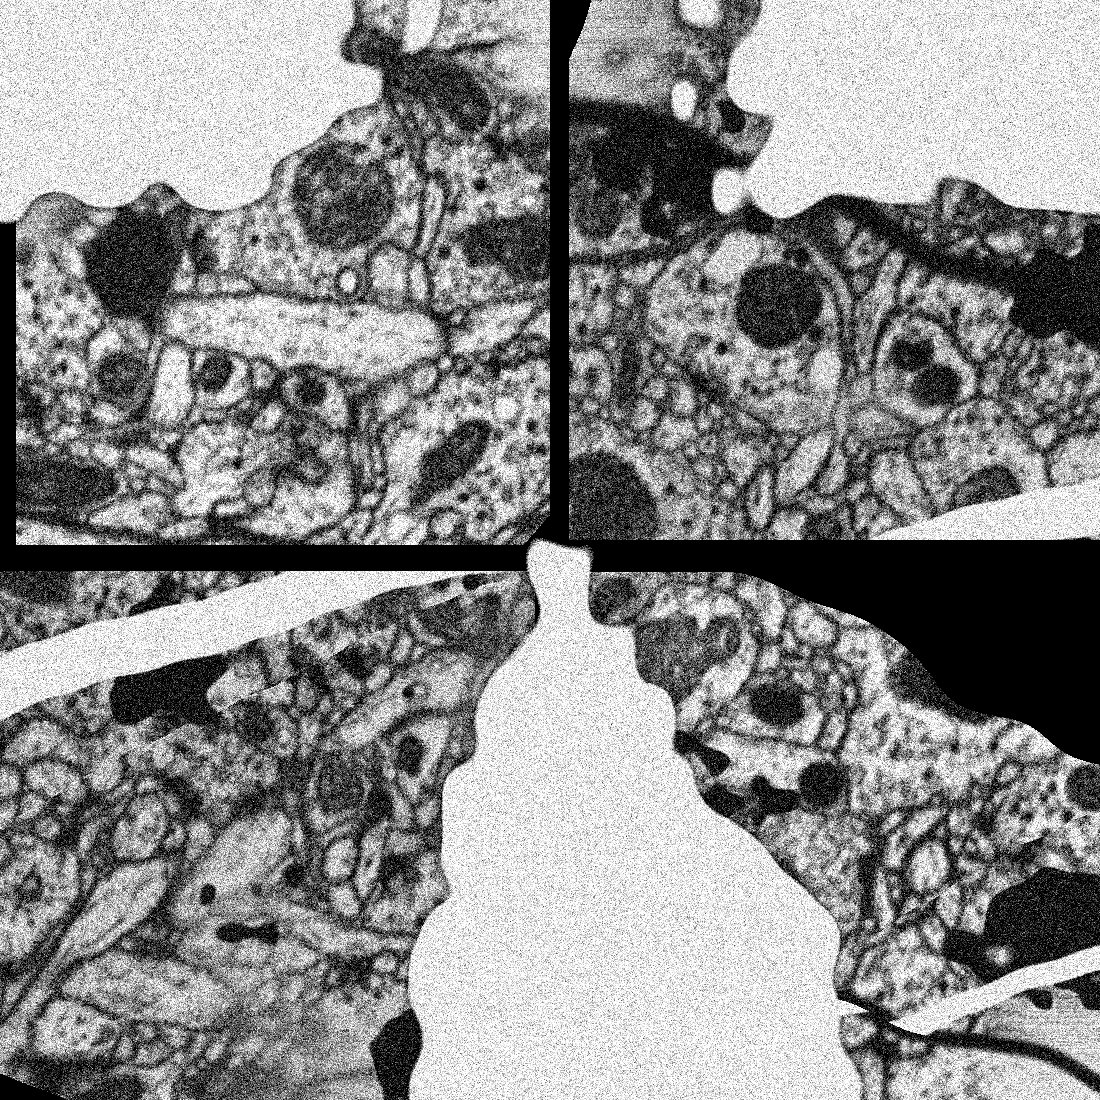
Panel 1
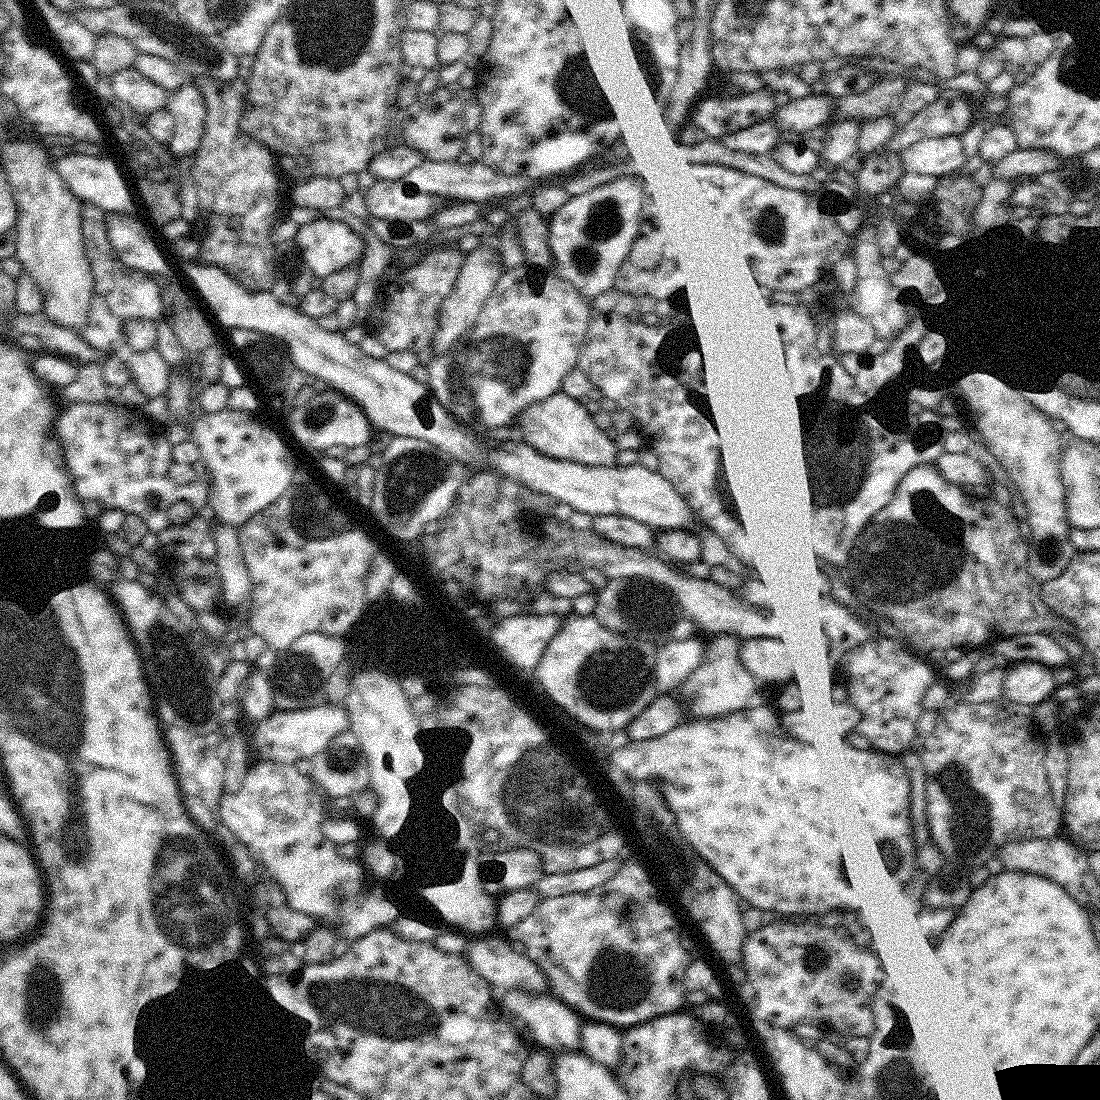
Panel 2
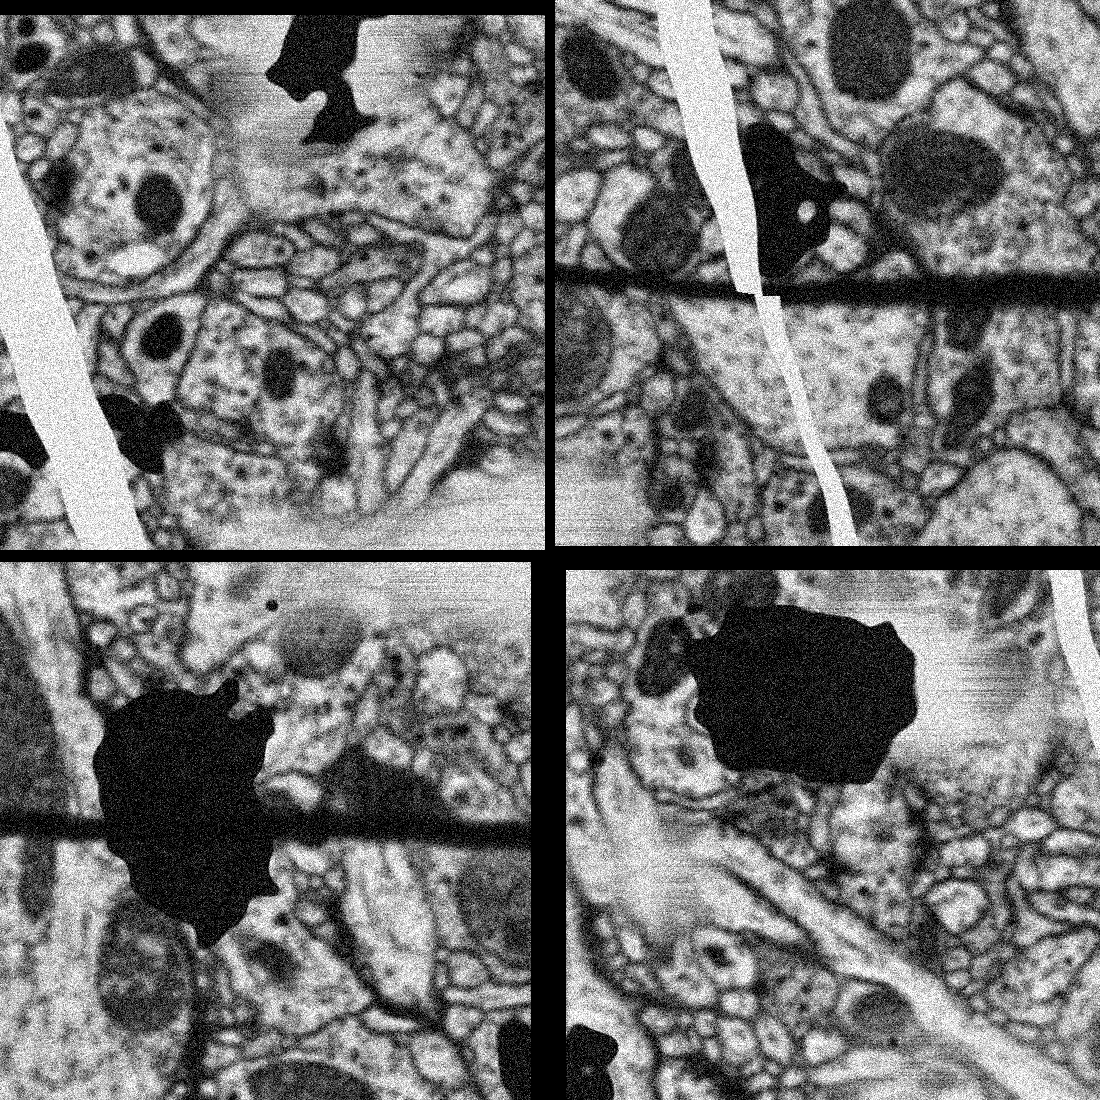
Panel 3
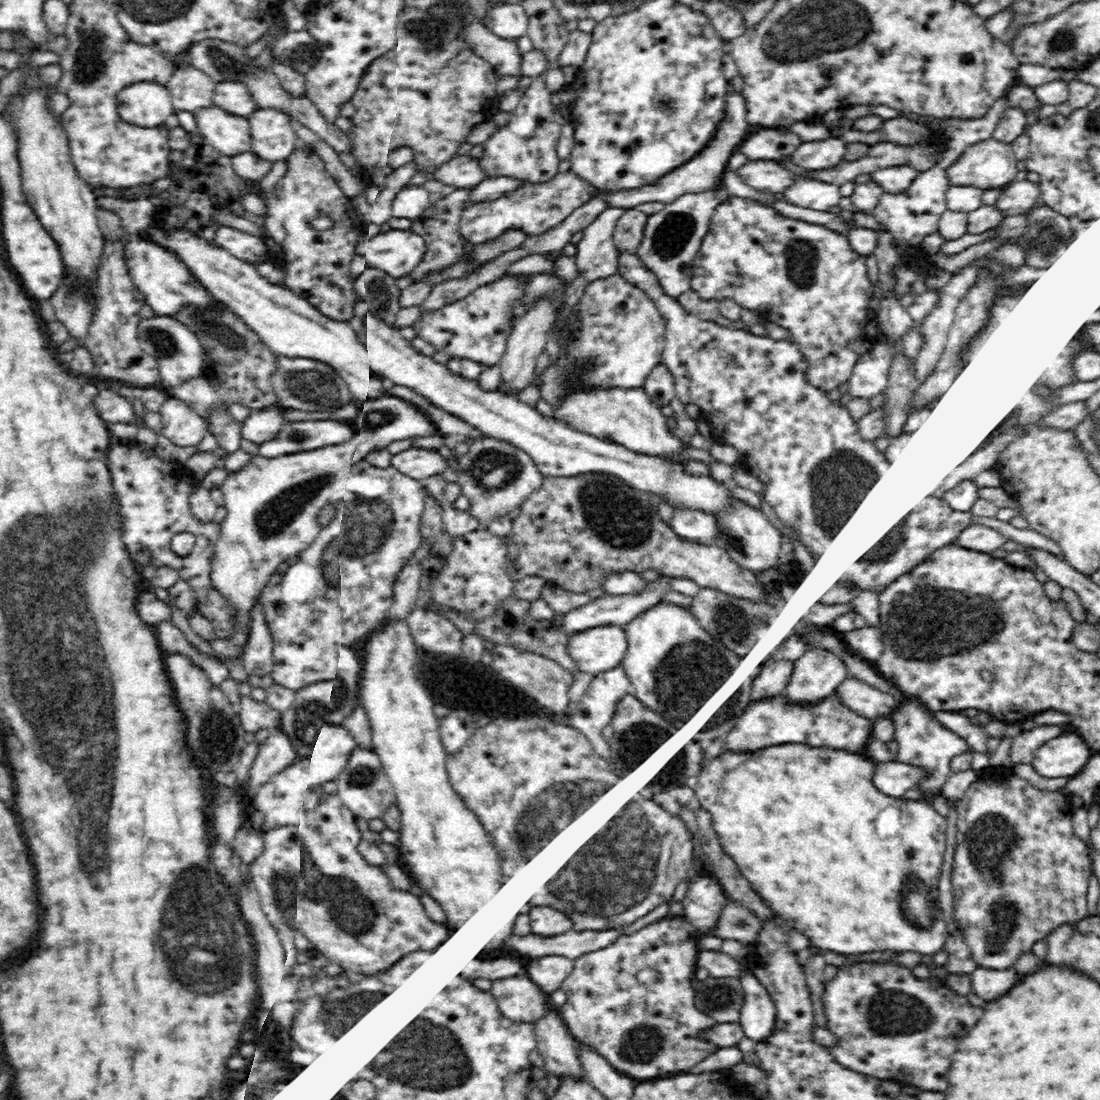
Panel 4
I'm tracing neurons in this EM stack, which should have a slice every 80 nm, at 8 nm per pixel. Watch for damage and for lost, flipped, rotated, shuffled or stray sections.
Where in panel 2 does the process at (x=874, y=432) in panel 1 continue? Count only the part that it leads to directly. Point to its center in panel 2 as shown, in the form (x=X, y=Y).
(x=535, y=231)

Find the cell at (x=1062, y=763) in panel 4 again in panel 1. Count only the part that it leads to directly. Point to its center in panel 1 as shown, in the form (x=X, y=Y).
(x=929, y=866)

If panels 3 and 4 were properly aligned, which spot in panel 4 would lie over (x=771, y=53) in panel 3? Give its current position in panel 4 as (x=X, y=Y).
(x=747, y=509)

